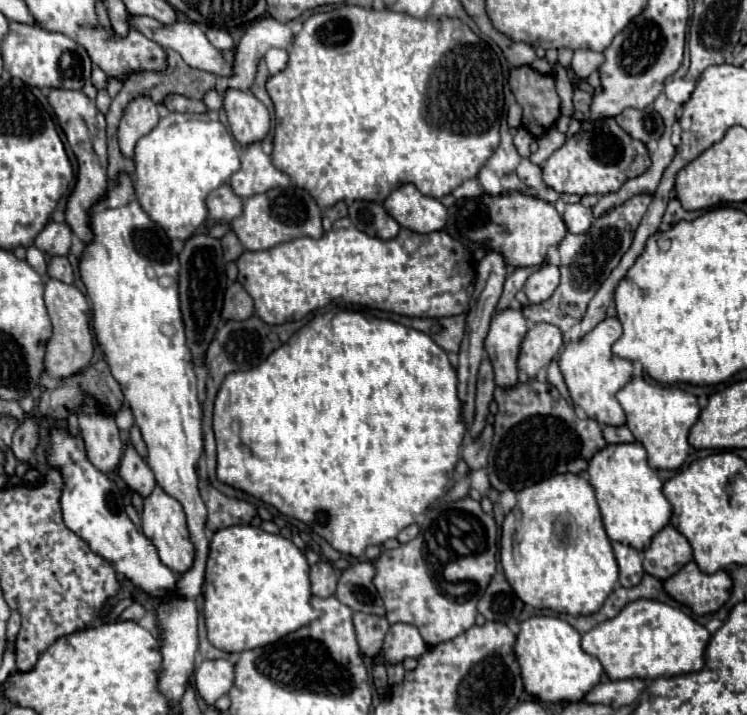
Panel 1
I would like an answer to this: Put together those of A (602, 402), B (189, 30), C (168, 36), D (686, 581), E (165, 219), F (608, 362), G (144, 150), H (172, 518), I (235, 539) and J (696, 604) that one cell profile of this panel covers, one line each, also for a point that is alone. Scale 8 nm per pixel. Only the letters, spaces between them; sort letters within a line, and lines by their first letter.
A F
B C
D J
E G
H
I

